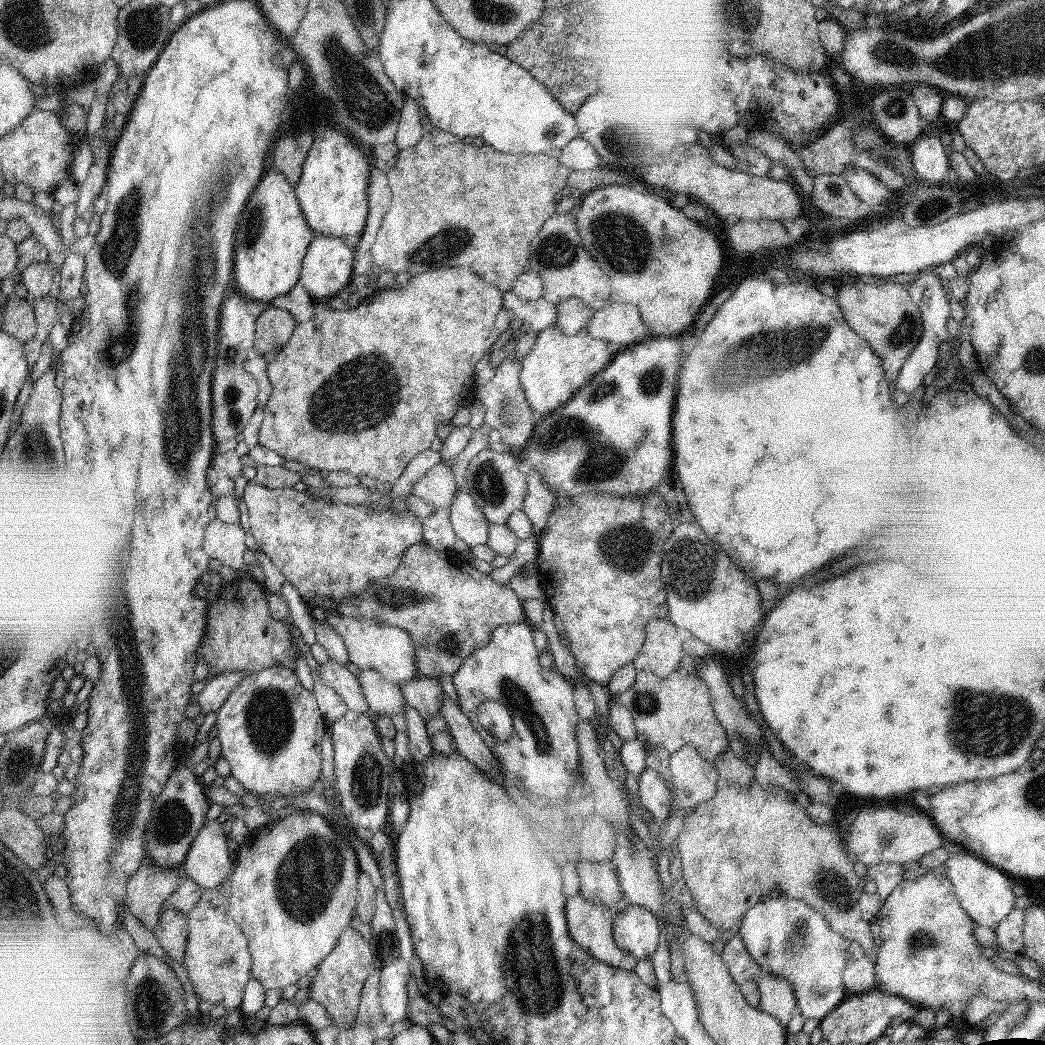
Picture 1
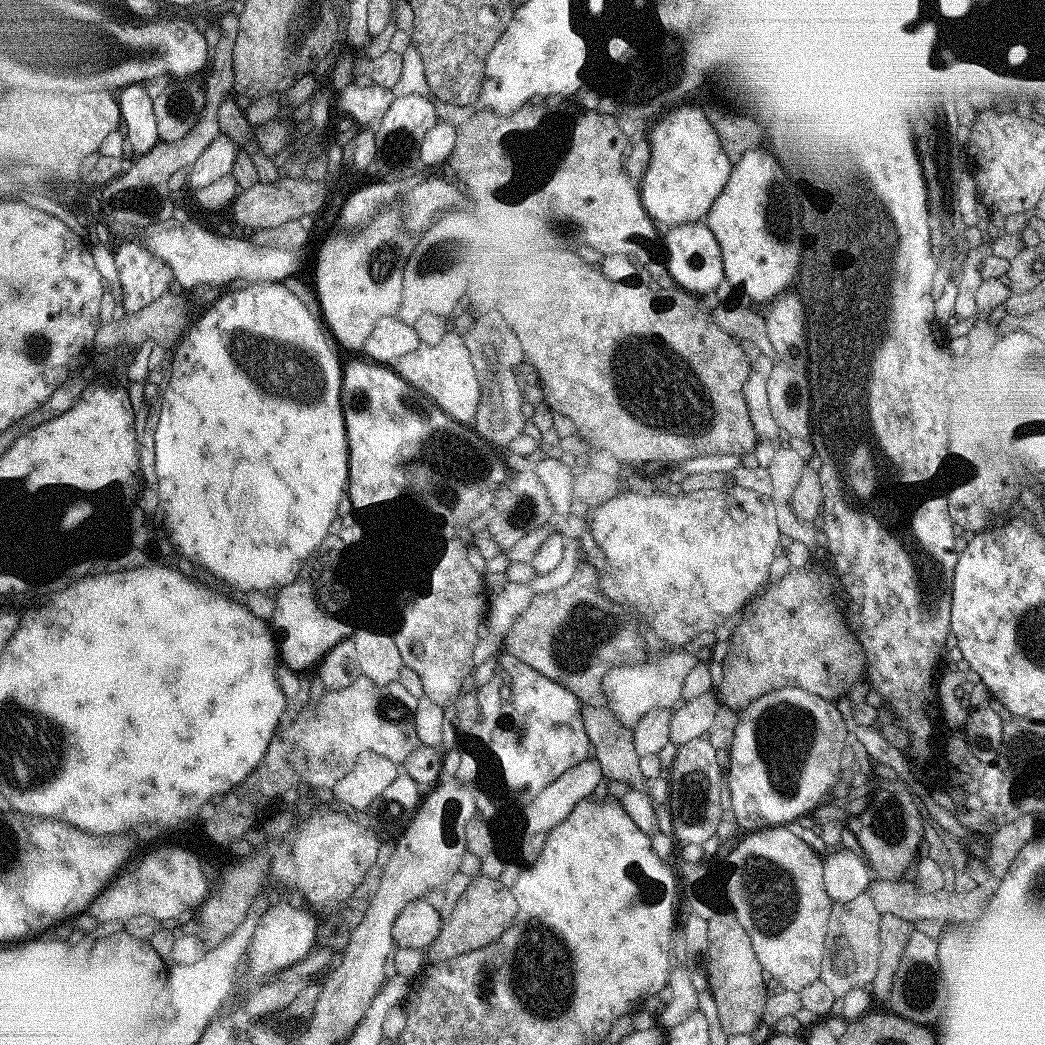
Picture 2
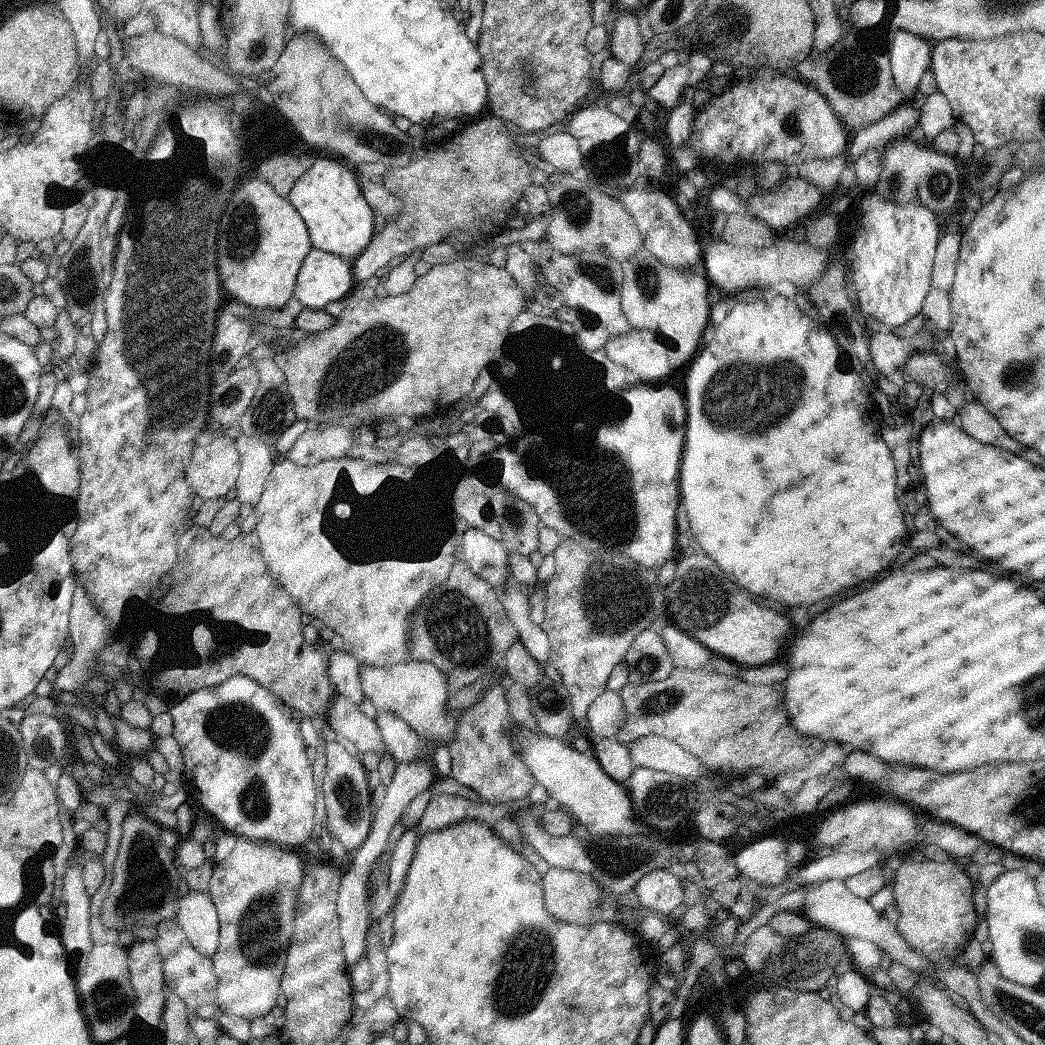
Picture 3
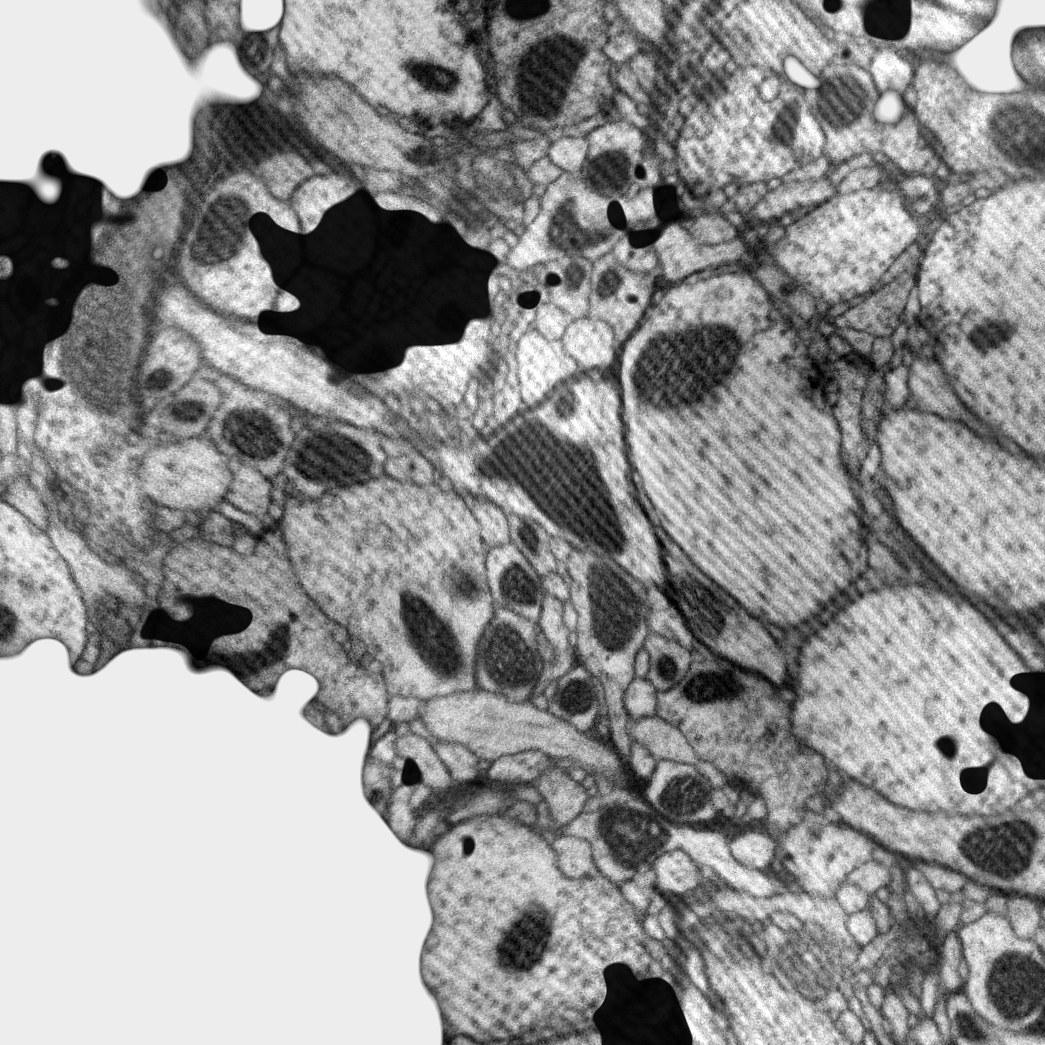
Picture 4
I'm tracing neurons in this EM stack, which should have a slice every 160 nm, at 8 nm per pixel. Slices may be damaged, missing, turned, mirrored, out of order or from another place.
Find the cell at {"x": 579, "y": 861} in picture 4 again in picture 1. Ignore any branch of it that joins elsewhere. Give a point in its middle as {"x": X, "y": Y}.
{"x": 592, "y": 928}

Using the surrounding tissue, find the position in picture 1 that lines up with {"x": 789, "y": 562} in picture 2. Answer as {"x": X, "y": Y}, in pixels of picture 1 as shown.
{"x": 236, "y": 553}

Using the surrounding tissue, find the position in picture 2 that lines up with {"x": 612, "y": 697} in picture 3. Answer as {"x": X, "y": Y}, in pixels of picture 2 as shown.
{"x": 421, "y": 700}

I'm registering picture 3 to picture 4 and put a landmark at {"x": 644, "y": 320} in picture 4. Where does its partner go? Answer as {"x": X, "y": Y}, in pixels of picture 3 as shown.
{"x": 699, "y": 346}

